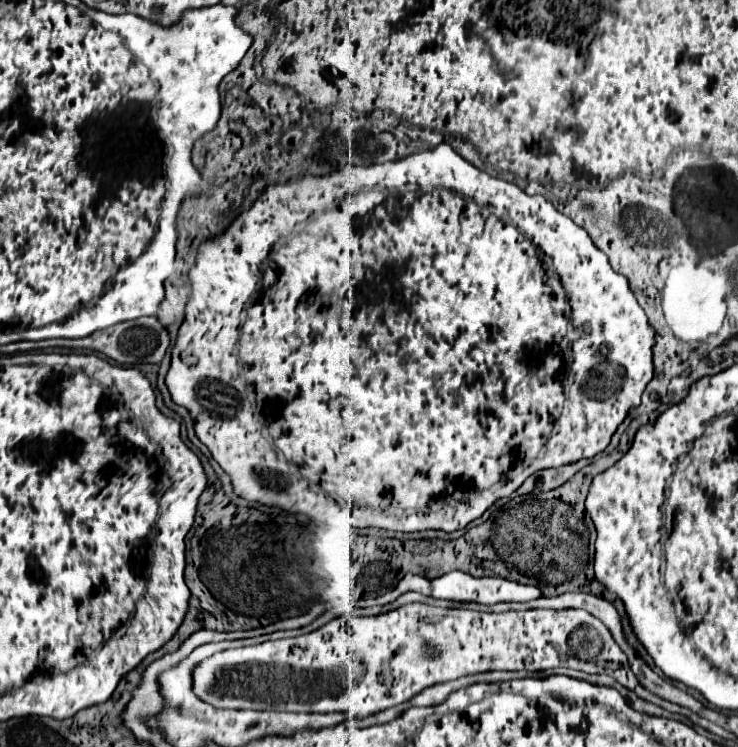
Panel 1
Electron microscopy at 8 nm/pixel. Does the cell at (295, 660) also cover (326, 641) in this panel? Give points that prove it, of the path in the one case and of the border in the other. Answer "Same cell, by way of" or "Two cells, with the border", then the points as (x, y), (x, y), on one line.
Same cell, by way of (301, 664), (319, 645)

